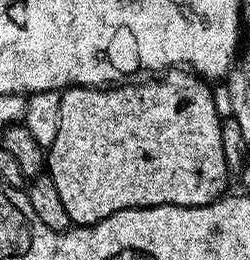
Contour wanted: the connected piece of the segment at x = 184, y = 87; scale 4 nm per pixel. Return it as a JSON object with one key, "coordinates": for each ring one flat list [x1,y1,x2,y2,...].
{"coordinates":[[168,71,161,81,152,81,149,85,120,85,117,89,108,89,112,87,68,87,60,93,61,109,60,118,58,119,58,133,54,138,51,148,46,153,46,173,47,176,54,179,54,187,58,187,58,196,62,199,62,203,66,206,66,215,70,217,73,223,91,223,94,221,101,221,110,215,114,215,123,209,149,209,155,205,208,205,214,200,217,200,225,192,224,189,228,185,229,169,225,163,225,157,222,149,222,131,220,130,222,122,222,114,216,110,216,101,212,98,212,93,208,90,209,82,201,79,195,72,192,71]]}

